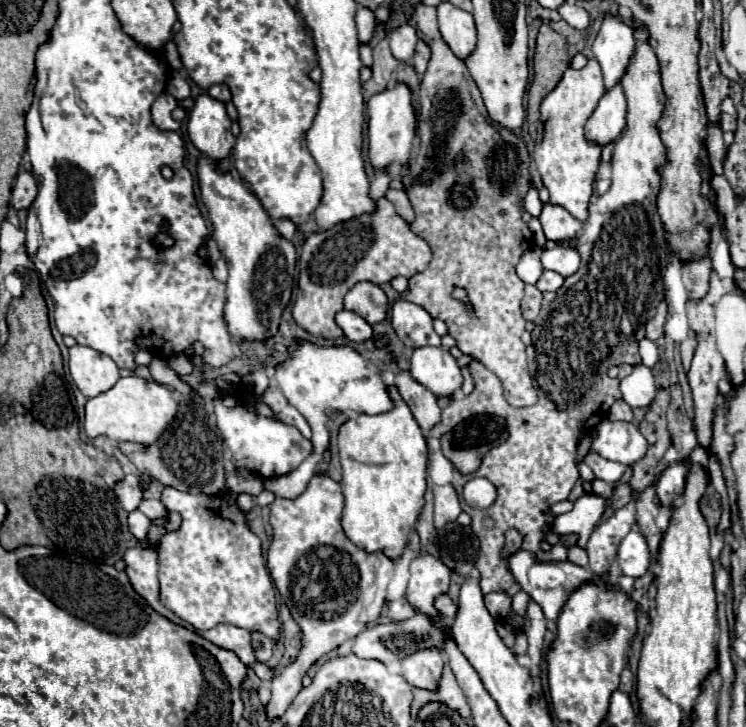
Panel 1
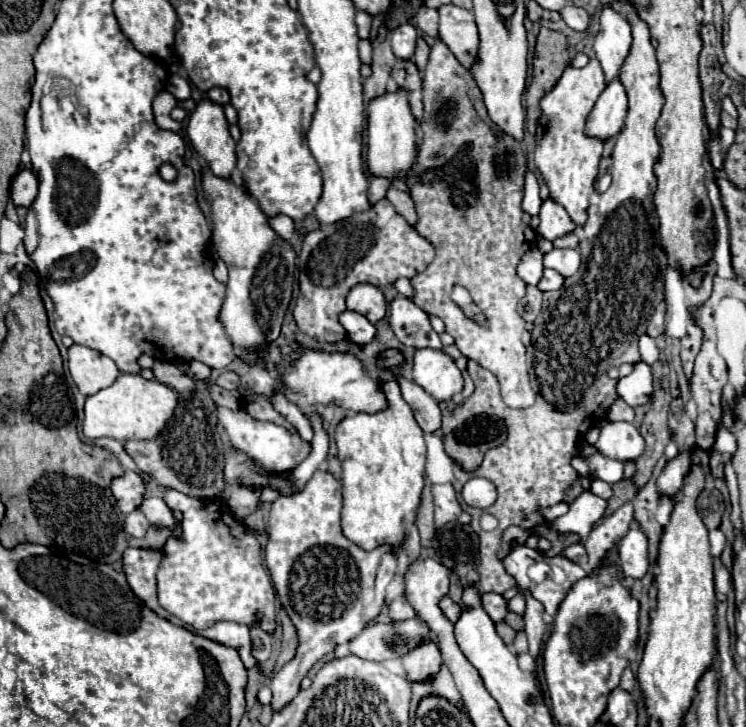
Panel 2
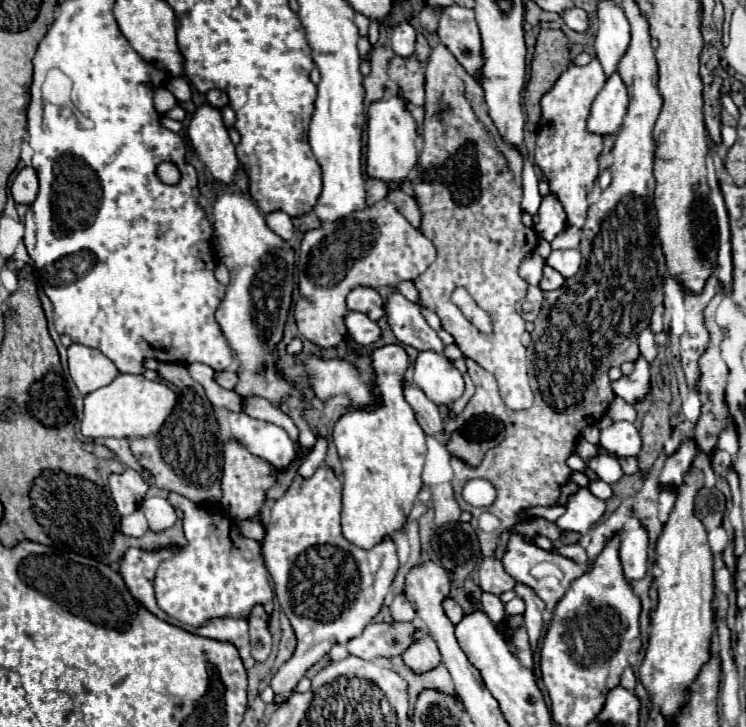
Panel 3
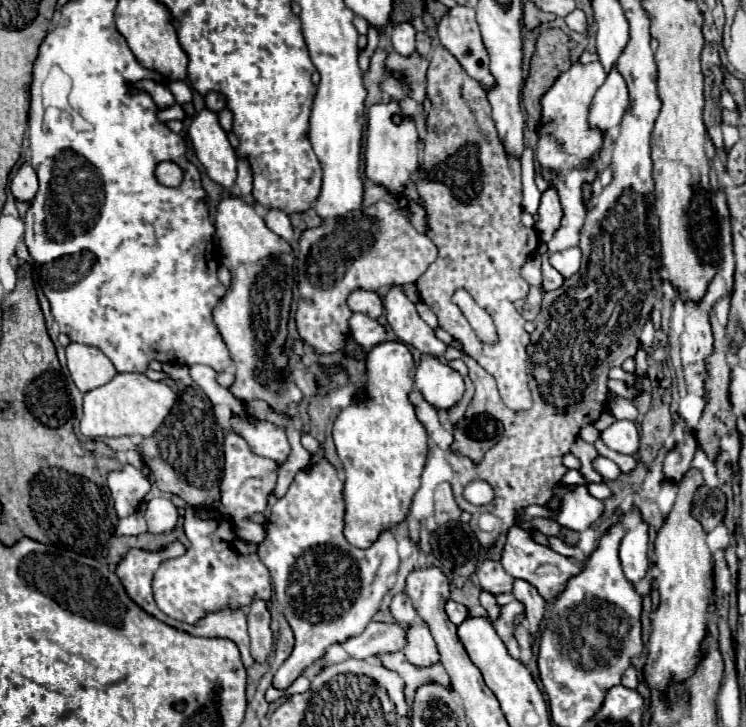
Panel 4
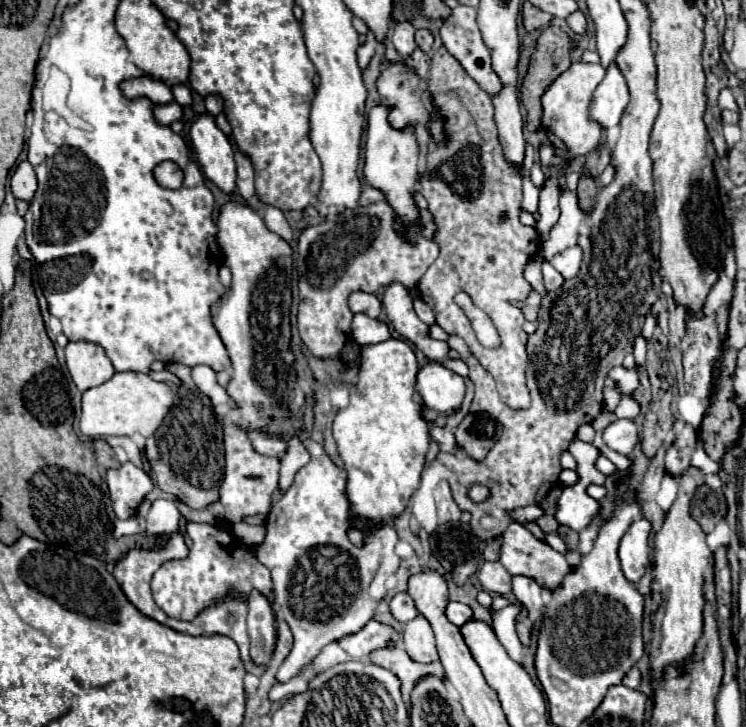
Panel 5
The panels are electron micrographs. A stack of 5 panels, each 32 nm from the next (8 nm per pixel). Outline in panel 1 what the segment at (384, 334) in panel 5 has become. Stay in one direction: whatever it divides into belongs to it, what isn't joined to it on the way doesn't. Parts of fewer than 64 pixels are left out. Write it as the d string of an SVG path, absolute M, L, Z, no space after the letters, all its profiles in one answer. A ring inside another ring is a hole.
M342 310L336 314L336 322L352 342L366 342L372 338L372 326L362 316L356 316L356 312Z

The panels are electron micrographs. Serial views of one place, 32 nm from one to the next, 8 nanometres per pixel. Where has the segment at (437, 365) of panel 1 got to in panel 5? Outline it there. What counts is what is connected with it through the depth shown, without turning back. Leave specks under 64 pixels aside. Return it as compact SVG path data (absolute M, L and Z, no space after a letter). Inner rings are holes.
M428 362L418 372L416 390L426 408L448 418L460 410L466 386L458 374L446 370L438 362Z

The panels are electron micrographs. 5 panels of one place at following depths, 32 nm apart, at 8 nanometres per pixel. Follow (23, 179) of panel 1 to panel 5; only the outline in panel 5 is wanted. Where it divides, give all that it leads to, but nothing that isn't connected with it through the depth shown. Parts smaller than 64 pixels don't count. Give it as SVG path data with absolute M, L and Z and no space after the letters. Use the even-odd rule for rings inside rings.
M20 162L10 178L10 190L16 198L22 198L22 200L32 200L34 192L36 192L36 174L30 166L30 162Z

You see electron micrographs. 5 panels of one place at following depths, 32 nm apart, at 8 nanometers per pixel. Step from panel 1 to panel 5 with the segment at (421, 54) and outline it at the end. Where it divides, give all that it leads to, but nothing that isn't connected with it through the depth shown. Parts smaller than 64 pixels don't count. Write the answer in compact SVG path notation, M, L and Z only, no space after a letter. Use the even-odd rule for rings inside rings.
M428 28L416 30L416 44L418 44L424 52L430 52L430 50L432 50L432 44L434 44L434 34L432 34Z

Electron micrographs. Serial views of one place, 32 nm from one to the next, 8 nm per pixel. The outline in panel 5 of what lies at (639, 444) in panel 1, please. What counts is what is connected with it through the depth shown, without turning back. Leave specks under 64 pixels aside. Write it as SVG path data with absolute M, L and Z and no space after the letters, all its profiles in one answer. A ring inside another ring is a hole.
M616 420L604 430L604 442L608 448L620 452L620 454L630 454L632 448L638 444L638 430L632 420Z

